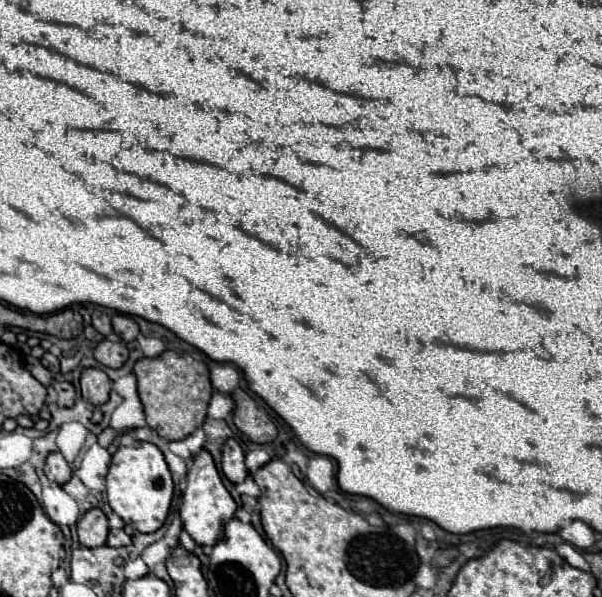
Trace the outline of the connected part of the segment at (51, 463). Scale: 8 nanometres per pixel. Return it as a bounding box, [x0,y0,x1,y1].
[44,453,72,485]

